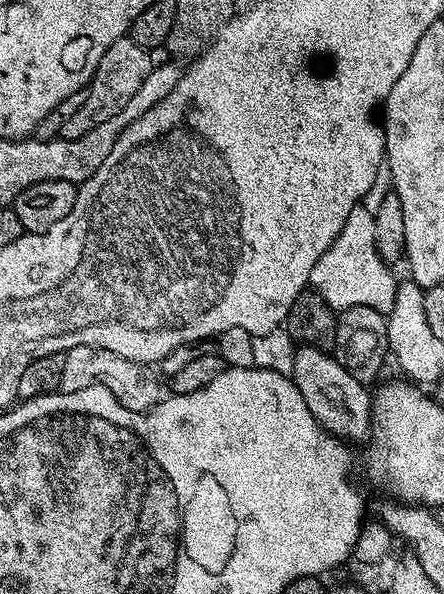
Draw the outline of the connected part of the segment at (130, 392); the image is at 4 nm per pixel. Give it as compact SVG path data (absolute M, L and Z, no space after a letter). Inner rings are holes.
M75 346L64 354L64 359L66 365L62 367L60 390L65 394L85 390L91 386L101 386L106 388L106 392L114 395L127 410L139 414L143 414L145 410L153 410L162 401L162 378L151 365L126 360L114 352L106 352L106 348L97 346Z

